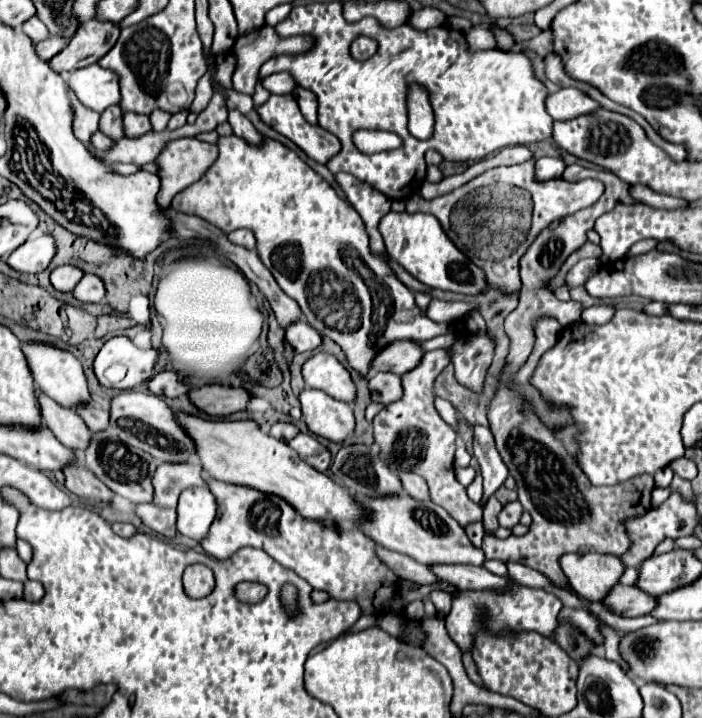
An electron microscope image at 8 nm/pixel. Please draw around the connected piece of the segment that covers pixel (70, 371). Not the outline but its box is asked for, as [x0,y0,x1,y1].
[23,342,91,410]

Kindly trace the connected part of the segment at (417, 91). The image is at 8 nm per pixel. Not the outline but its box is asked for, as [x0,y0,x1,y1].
[407,84,434,140]

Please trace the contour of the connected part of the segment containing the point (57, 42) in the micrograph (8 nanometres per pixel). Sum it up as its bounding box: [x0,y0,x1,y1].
[35,38,65,60]

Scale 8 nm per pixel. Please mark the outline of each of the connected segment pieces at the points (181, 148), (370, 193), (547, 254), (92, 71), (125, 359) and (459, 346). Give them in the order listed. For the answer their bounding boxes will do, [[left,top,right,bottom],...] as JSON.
[[157,138,217,208],[335,172,391,256],[501,164,635,384],[67,64,121,114],[93,336,155,390],[447,334,493,394]]

